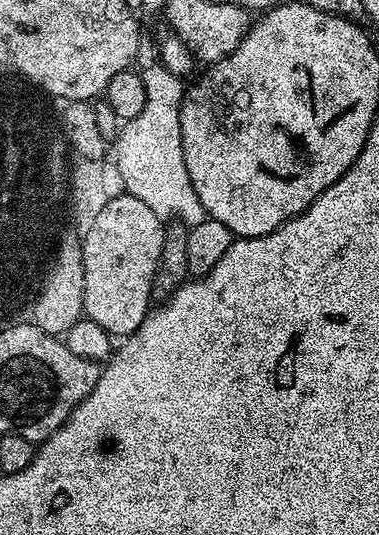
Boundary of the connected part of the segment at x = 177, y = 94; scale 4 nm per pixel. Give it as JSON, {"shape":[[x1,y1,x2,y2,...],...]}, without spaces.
{"shape":[[158,62,144,68,141,74,146,89,146,105,117,131,112,152,116,156,114,165,122,175,125,193,149,205,161,220,174,219,190,228,197,226,206,215,190,184,182,153,181,104,186,84,179,75]]}

